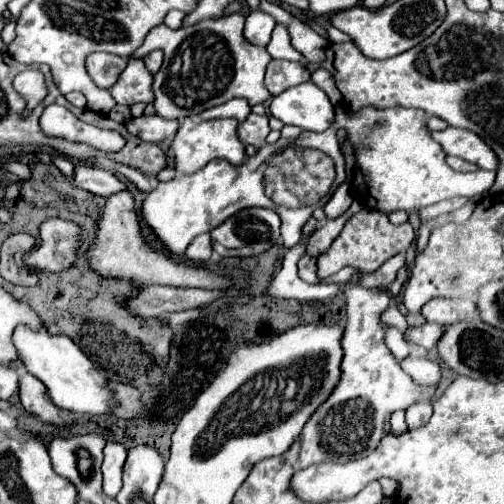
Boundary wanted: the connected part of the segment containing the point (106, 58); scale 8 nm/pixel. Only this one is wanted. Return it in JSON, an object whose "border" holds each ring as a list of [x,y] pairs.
{"border":[[[93,53],[87,59],[87,71],[89,71],[91,79],[95,81],[95,85],[101,89],[111,89],[117,83],[117,79],[125,67],[127,67],[127,59],[117,57],[117,55]]]}

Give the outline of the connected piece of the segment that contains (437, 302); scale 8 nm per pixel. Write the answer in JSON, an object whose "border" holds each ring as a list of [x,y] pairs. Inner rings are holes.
{"border":[[[431,299],[421,309],[421,315],[431,323],[457,323],[457,321],[469,321],[475,315],[475,301],[471,299]]]}

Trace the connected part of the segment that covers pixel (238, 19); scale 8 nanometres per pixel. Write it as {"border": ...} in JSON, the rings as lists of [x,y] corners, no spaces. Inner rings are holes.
{"border":[[[231,13],[215,21],[207,19],[193,27],[181,27],[177,31],[163,23],[149,31],[143,47],[163,49],[165,53],[161,69],[153,75],[153,107],[157,115],[181,121],[235,97],[247,99],[251,107],[271,97],[263,87],[265,67],[271,57],[265,47],[253,47],[245,41],[243,23],[245,17],[241,13]]]}

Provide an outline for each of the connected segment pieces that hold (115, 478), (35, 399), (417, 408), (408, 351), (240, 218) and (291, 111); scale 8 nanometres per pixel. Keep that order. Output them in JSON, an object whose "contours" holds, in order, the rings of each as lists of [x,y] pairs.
{"contours":[[[[107,441],[103,455],[105,455],[105,459],[103,459],[103,491],[105,491],[105,495],[115,499],[123,485],[123,463],[125,463],[127,449],[123,443]]],[[[23,373],[19,377],[19,397],[21,397],[21,405],[25,407],[27,413],[33,413],[47,423],[65,425],[65,423],[71,423],[75,419],[73,413],[53,407],[51,399],[45,391],[45,385],[29,373]]],[[[429,401],[415,403],[415,405],[407,407],[407,425],[409,425],[409,429],[425,425],[431,419],[431,415],[433,415],[433,405]]],[[[391,327],[391,329],[387,331],[387,347],[391,349],[391,353],[395,355],[397,361],[403,361],[405,357],[413,355],[413,347],[405,343],[403,335],[401,335],[395,327]]],[[[247,207],[237,211],[233,217],[223,221],[219,227],[211,231],[211,245],[213,251],[221,257],[251,257],[267,251],[271,245],[275,245],[279,237],[279,225],[281,217],[273,209],[265,207]]],[[[311,81],[289,87],[273,97],[269,113],[285,125],[295,125],[313,133],[321,133],[333,123],[333,105]]]]}

